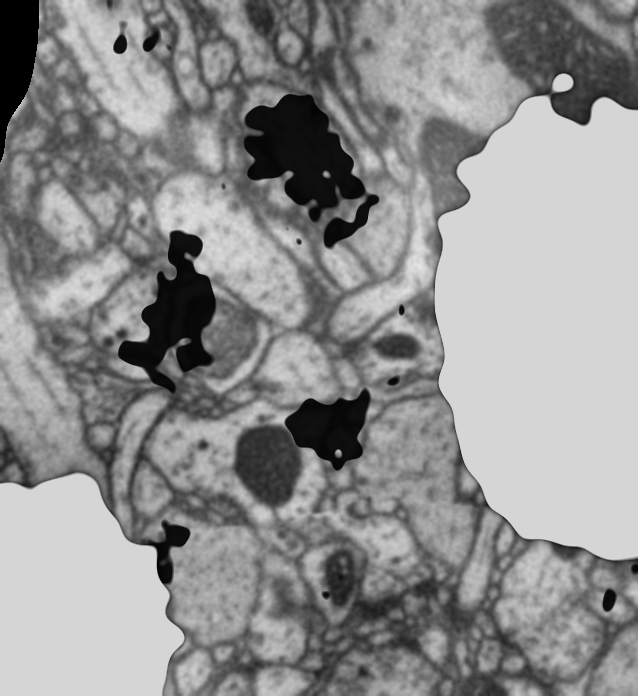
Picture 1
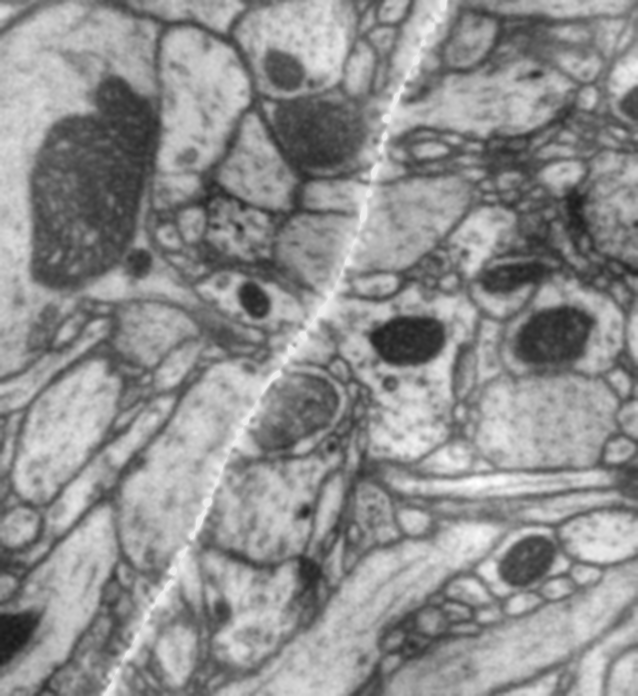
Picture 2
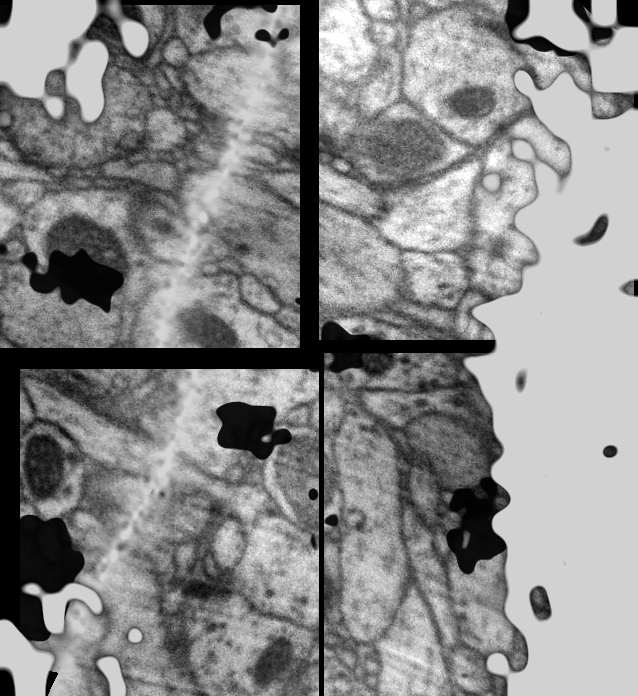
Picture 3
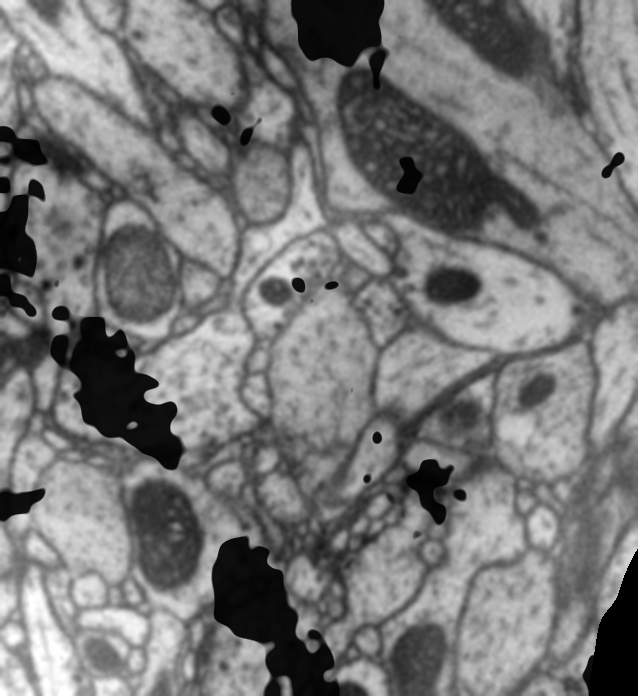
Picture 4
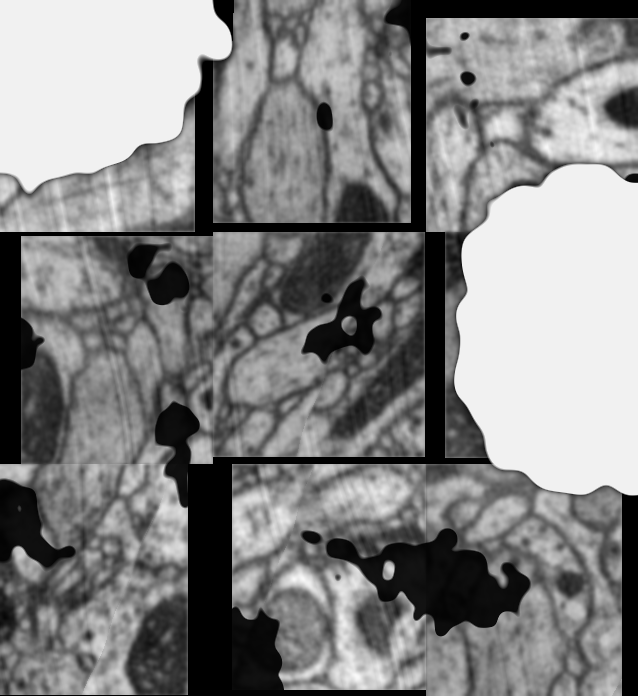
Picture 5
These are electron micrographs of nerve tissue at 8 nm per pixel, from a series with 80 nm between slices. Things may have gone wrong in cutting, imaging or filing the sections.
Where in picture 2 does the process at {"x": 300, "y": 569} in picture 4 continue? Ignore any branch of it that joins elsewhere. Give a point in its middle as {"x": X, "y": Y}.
{"x": 563, "y": 175}

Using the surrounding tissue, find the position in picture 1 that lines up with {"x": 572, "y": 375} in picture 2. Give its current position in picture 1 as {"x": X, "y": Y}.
{"x": 248, "y": 607}

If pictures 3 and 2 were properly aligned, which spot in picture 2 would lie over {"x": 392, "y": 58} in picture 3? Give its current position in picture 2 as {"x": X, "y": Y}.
{"x": 357, "y": 56}

